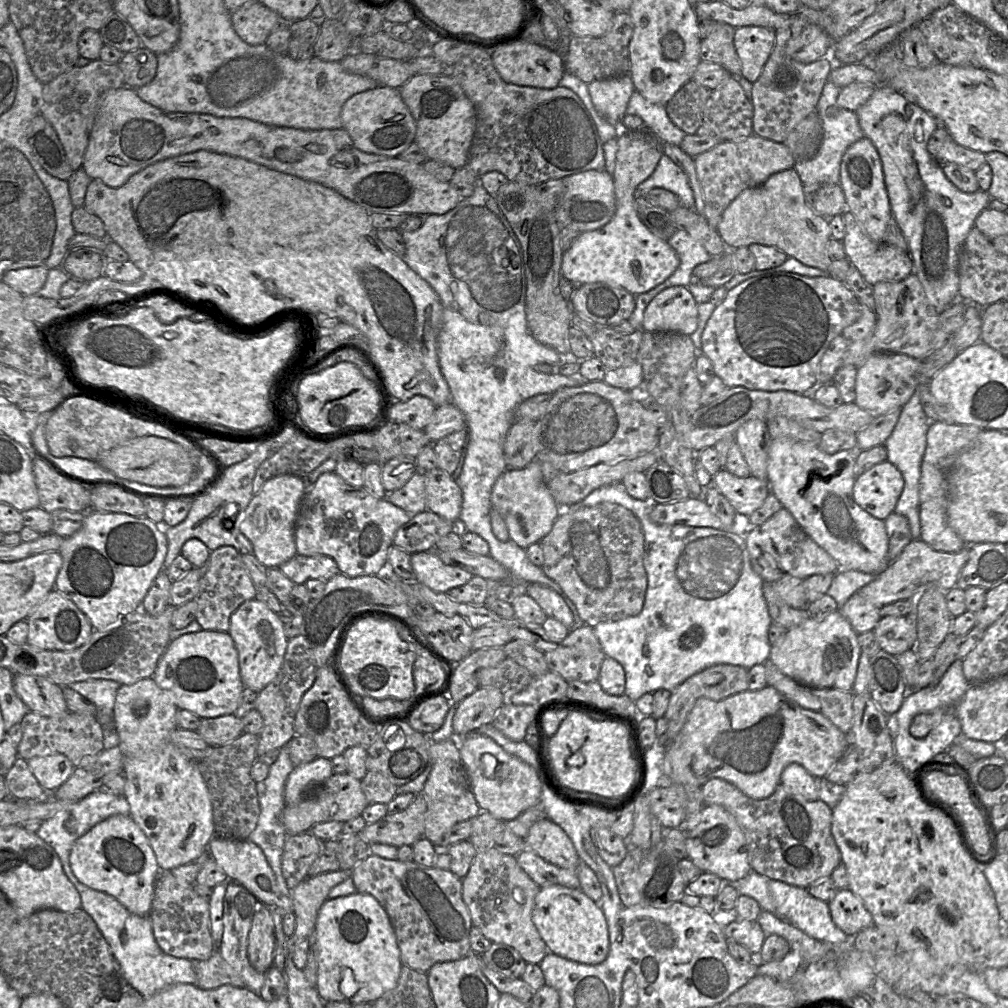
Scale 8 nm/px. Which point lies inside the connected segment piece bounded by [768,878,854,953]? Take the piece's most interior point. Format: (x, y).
(796, 905)

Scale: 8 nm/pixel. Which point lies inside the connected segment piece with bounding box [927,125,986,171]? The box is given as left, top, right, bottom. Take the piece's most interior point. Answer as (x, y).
(941, 146)

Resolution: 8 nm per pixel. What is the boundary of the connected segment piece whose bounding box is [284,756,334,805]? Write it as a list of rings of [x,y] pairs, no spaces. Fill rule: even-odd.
[[[319,756],[311,762],[295,766],[285,784],[285,804],[298,803],[307,791],[325,782],[332,774],[331,761]]]

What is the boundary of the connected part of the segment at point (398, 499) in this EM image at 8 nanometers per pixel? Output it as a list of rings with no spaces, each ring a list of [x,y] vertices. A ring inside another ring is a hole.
[[[424,472],[415,473],[402,488],[388,493],[386,499],[411,516],[427,510]]]

